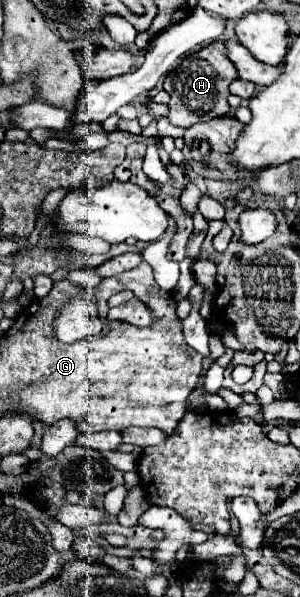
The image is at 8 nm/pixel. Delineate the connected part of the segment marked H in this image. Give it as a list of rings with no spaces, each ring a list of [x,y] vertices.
[[[217,40],[195,54],[185,56],[179,66],[165,76],[163,88],[171,94],[169,120],[175,126],[191,126],[229,112],[229,84],[237,78],[237,68],[229,62],[225,42]]]

